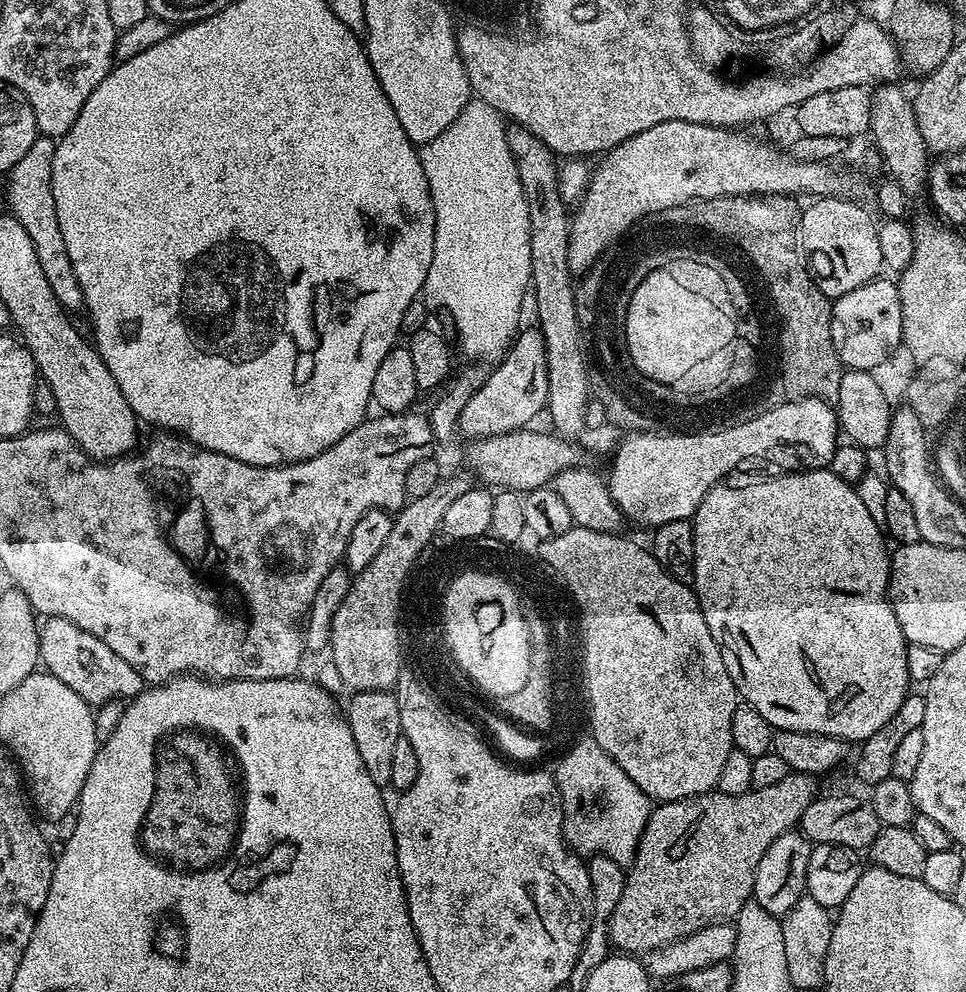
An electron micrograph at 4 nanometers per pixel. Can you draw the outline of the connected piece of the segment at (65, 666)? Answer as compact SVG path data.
M49 616L39 625L40 629L40 662L41 665L58 682L66 682L74 694L78 694L90 706L99 706L121 698L139 696L146 687L146 681L116 653L115 648L106 646L102 638L74 626L66 618Z

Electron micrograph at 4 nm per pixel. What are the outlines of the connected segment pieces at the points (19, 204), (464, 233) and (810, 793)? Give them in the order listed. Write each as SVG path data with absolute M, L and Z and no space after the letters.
M37 135L34 146L22 154L22 158L6 173L8 180L7 211L15 216L16 221L30 234L30 242L34 242L34 250L38 250L38 262L44 264L46 279L54 294L58 294L58 302L67 308L69 313L83 309L84 295L82 286L78 286L78 278L74 278L74 266L70 262L70 253L66 251L66 238L62 238L62 226L58 226L58 210L54 210L54 186L52 171L54 170L54 150L56 140L50 136Z
M473 98L468 101L468 105L462 110L462 114L458 114L456 121L445 132L438 134L438 138L434 138L430 143L423 145L419 149L419 153L420 161L424 163L424 169L426 170L426 182L430 186L432 205L436 215L434 258L430 258L430 270L426 274L423 295L433 305L436 303L441 304L444 308L448 308L453 320L456 322L456 330L460 334L461 344L474 359L492 360L491 362L499 361L504 353L512 347L512 341L518 335L518 329L521 327L520 307L524 304L524 296L526 300L526 297L529 295L532 283L532 270L530 268L530 210L526 206L526 194L522 190L522 182L518 178L516 159L508 145L505 117L494 106L488 105L486 101Z
M789 771L782 782L753 788L746 794L731 796L713 790L685 800L657 803L643 825L640 847L624 878L622 898L618 898L618 906L614 906L606 921L611 947L624 954L651 954L676 940L683 940L707 924L735 918L742 905L753 899L752 887L762 854L766 854L774 838L799 825L806 806L817 799L816 784L815 776Z

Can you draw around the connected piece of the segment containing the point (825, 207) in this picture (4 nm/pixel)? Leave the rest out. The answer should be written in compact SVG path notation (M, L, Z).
M816 198L802 212L802 239L808 254L808 265L822 290L829 298L845 296L850 290L877 279L884 268L878 240L878 224L860 204L848 198Z

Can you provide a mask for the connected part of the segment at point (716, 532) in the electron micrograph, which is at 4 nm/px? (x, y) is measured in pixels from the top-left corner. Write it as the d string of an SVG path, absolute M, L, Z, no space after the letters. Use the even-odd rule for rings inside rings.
M813 468L803 472L776 474L773 480L760 480L757 484L744 484L741 488L731 488L728 482L721 482L715 484L704 495L691 521L694 530L694 570L692 571L691 583L694 585L700 608L704 611L706 626L710 626L710 634L714 638L714 642L718 642L718 646L722 650L722 662L726 662L726 670L734 682L739 699L743 703L754 706L754 710L758 710L758 714L762 714L762 718L766 718L766 722L770 722L773 729L776 730L798 730L799 732L826 734L827 736L836 736L845 742L853 742L852 740L863 742L870 738L870 734L882 730L882 726L886 726L886 722L890 722L890 718L894 718L894 714L898 714L898 706L902 706L902 702L910 695L910 688L908 688L910 687L910 681L906 670L906 654L908 653L909 643L905 640L902 634L902 626L898 626L898 618L892 609L890 599L890 548L884 545L884 540L886 541L885 533L882 531L882 527L871 518L869 511L866 510L865 503L859 497L857 489L828 468Z

